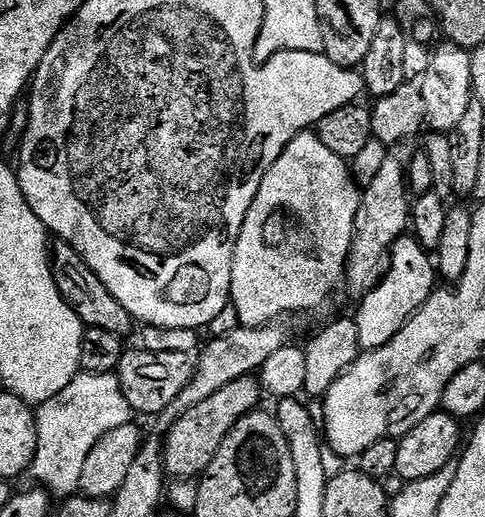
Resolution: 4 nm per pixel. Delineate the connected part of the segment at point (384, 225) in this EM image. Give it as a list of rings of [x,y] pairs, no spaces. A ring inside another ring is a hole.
[[[390,153],[382,161],[382,169],[363,188],[356,232],[352,238],[352,247],[348,251],[348,266],[344,268],[346,291],[359,301],[372,292],[388,276],[390,257],[394,241],[406,234],[410,227],[410,192],[408,190],[408,173],[405,160],[396,153]]]

